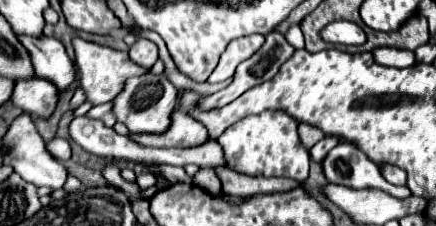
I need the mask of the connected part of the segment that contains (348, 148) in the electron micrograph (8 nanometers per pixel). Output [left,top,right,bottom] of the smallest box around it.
[322,143,410,197]

